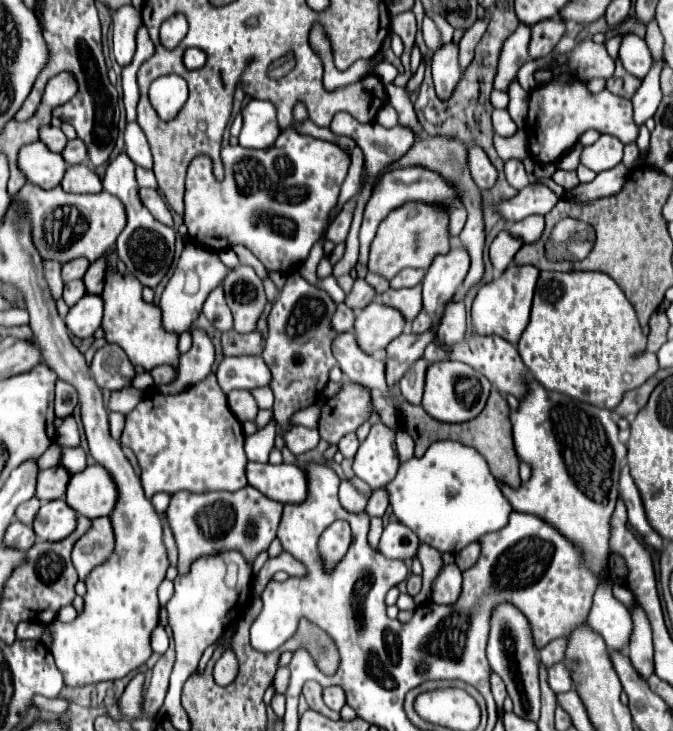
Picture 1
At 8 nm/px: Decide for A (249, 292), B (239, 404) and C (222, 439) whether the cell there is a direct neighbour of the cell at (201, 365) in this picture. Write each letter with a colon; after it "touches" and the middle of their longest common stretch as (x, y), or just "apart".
A: apart
B: apart
C: touches (184, 389)

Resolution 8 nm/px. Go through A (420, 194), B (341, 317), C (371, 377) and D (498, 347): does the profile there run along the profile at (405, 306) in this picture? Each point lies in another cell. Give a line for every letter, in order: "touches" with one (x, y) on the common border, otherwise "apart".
A: apart
B: apart
C: apart
D: apart

